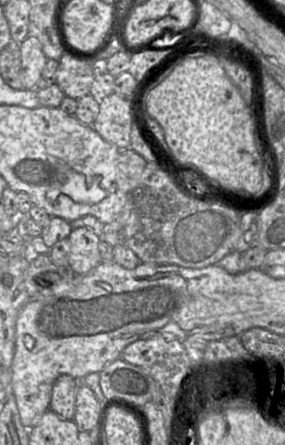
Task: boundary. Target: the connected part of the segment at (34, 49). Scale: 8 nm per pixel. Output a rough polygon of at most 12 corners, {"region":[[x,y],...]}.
{"region":[[38,41],[20,43],[22,83],[34,90],[48,58]]}

